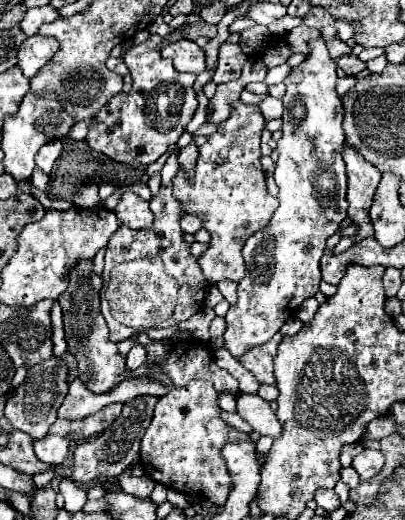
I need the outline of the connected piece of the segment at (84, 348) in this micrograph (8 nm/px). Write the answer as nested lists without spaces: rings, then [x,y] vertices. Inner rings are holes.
[[[83,261],[75,267],[75,273],[71,273],[67,291],[57,299],[63,309],[67,351],[77,359],[79,379],[85,383],[85,387],[91,393],[97,393],[97,395],[109,393],[121,381],[129,379],[129,373],[125,369],[125,357],[121,357],[117,345],[109,341],[109,329],[99,311],[101,285],[103,285],[103,279],[91,271],[91,261]]]

